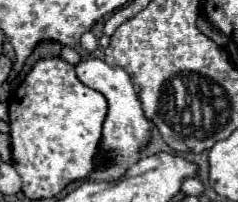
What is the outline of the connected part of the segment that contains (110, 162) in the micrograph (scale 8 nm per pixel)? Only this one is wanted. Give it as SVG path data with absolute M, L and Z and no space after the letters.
M86 57L76 65L78 79L100 91L108 101L108 115L102 125L102 139L98 145L98 155L94 157L94 171L86 177L88 181L116 181L120 179L130 165L134 165L150 141L150 121L144 115L136 89L130 81L130 75L122 67L112 67L96 57Z

